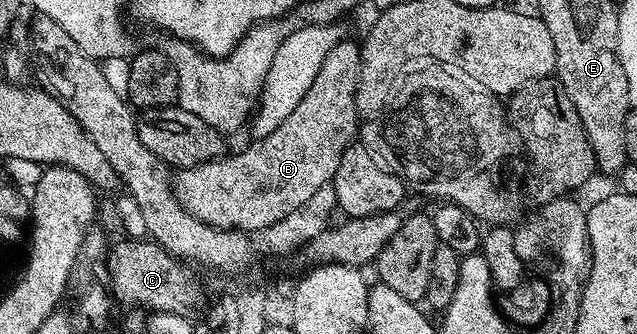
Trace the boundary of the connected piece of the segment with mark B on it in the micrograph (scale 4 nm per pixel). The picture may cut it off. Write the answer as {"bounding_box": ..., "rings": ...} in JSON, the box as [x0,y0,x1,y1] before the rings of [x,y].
{"bounding_box":[171,39,360,231],"rings":[[[351,39],[340,41],[334,47],[330,47],[330,51],[326,55],[326,59],[322,63],[322,67],[318,71],[318,75],[314,75],[314,83],[310,87],[310,91],[306,91],[306,95],[298,103],[298,107],[294,107],[294,111],[290,111],[290,115],[286,115],[286,119],[282,119],[282,123],[274,131],[270,131],[270,135],[253,140],[249,149],[244,149],[241,153],[225,155],[217,157],[214,161],[207,161],[201,165],[195,165],[189,169],[179,170],[171,178],[172,193],[180,206],[186,211],[190,211],[190,215],[194,215],[194,219],[198,219],[202,223],[206,223],[215,229],[234,229],[237,231],[251,231],[264,227],[269,227],[272,223],[285,219],[286,215],[291,212],[298,211],[319,191],[320,188],[331,182],[332,176],[338,171],[338,163],[342,163],[342,155],[348,150],[348,146],[353,144],[358,137],[358,114],[356,111],[356,81],[360,78],[360,45],[352,42]]]}

